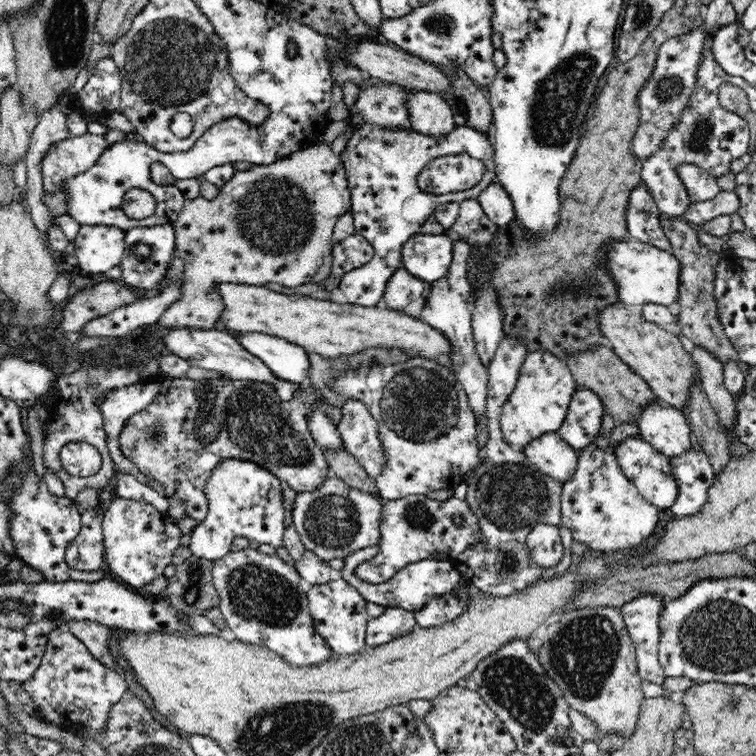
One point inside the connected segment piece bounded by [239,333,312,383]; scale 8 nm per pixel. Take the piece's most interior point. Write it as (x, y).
(290, 362)

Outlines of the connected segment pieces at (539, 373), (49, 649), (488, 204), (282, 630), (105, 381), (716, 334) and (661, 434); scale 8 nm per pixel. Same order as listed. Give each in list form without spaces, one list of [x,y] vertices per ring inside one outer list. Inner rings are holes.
[[[530,351],[519,371],[514,390],[501,406],[501,438],[514,451],[523,451],[531,441],[557,432],[567,418],[570,401],[577,391],[565,361],[548,351]]]
[[[56,628],[51,632],[40,666],[21,685],[25,692],[32,697],[34,704],[37,706],[37,716],[42,721],[75,733],[88,729],[90,733],[102,734],[107,728],[108,712],[127,691],[124,676],[104,666],[72,631],[65,628]]]
[[[495,182],[488,185],[478,196],[478,203],[482,205],[482,209],[488,218],[500,226],[507,225],[515,218],[512,199],[508,193],[497,185]]]
[[[250,547],[239,551],[230,550],[222,558],[213,561],[212,580],[220,597],[218,607],[227,627],[234,632],[238,641],[266,646],[298,668],[322,665],[324,661],[330,661],[332,657],[338,655],[315,629],[307,594],[300,587],[302,582],[300,573],[276,554],[266,555]]]
[[[130,363],[122,364],[122,366],[112,366],[112,364],[102,364],[98,368],[81,368],[77,372],[67,375],[61,375],[57,378],[57,389],[59,390],[58,404],[56,405],[56,414],[50,414],[49,428],[50,434],[46,435],[43,444],[44,465],[50,468],[58,478],[62,481],[65,488],[66,497],[74,500],[80,490],[86,487],[96,488],[97,492],[104,489],[112,489],[113,482],[119,474],[116,469],[115,462],[112,460],[109,448],[107,447],[107,435],[104,429],[104,420],[102,411],[98,409],[98,400],[114,388],[128,386],[140,380],[138,376],[138,368],[142,364],[131,365]],[[69,442],[87,442],[95,446],[103,458],[101,468],[92,476],[74,476],[68,473],[62,466],[60,458],[60,450]]]
[[[667,217],[662,220],[662,230],[670,241],[670,252],[679,259],[680,263],[680,288],[679,288],[679,304],[680,314],[679,323],[682,325],[681,334],[688,340],[692,340],[694,344],[702,349],[706,349],[722,364],[734,362],[743,368],[744,373],[750,369],[740,361],[738,352],[732,346],[730,339],[726,337],[724,328],[718,315],[718,305],[715,298],[715,281],[716,266],[720,259],[727,255],[712,253],[704,243],[700,243],[698,238],[697,227],[688,223],[681,218]]]
[[[658,403],[642,412],[637,428],[641,437],[669,458],[680,457],[692,449],[692,432],[681,409]]]

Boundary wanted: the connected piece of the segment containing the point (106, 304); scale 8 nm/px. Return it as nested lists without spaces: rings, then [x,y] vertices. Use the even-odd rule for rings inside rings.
[[[116,281],[102,282],[98,286],[78,292],[72,300],[68,300],[59,331],[79,332],[90,321],[104,316],[121,306],[134,304],[142,295],[130,294],[126,287],[120,287]]]

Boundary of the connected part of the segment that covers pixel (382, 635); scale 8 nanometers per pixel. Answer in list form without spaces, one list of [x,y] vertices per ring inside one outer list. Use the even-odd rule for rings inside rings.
[[[387,607],[384,614],[376,618],[369,617],[365,641],[376,648],[400,638],[417,627],[412,611],[398,607]]]

